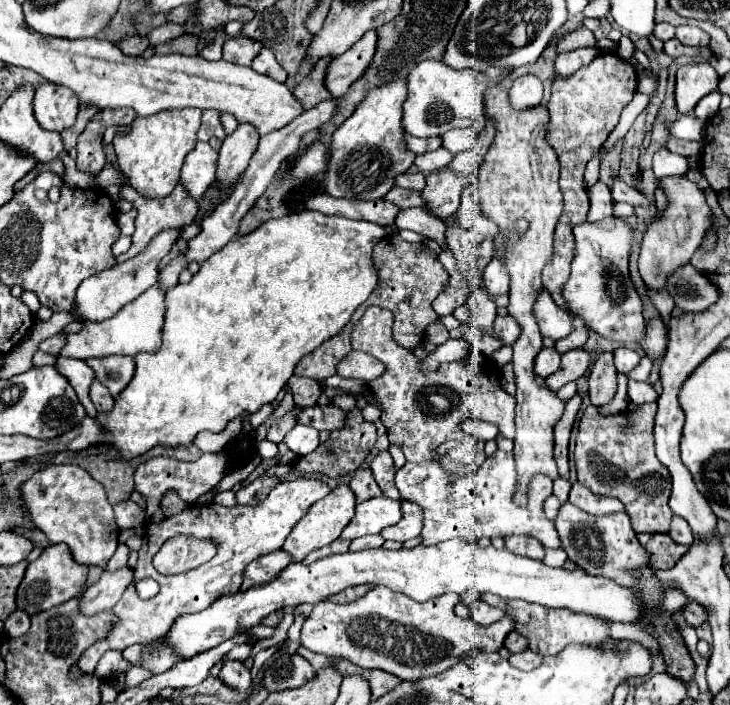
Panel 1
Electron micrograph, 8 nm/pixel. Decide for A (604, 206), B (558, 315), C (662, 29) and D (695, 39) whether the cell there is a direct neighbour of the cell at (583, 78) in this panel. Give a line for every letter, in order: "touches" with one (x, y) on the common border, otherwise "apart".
A: touches (589, 203)
B: touches (554, 301)
C: apart
D: apart

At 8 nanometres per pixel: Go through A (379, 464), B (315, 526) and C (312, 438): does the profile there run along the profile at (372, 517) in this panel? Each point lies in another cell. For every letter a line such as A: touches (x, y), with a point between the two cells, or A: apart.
A: touches (391, 498)
B: touches (349, 520)
C: apart

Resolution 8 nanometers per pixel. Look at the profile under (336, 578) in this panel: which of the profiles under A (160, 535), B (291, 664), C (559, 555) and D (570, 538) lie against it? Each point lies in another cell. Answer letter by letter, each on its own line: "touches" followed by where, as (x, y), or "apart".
A: touches (178, 617)
B: apart
C: touches (551, 565)
D: touches (617, 583)

